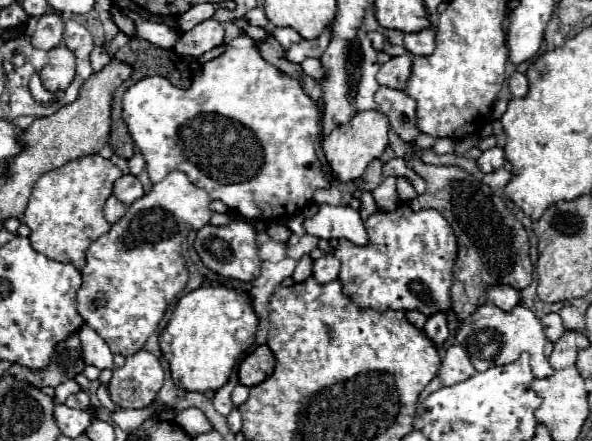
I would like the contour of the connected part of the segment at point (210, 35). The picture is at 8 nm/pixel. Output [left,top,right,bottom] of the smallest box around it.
[175,19,225,57]

